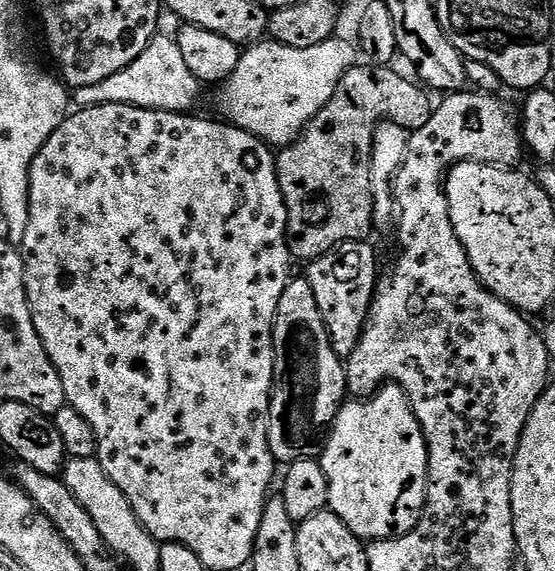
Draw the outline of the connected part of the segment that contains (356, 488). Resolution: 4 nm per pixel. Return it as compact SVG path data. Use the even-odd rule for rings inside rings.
M386 383L371 397L346 400L319 460L327 475L328 508L355 536L366 542L388 541L417 526L425 510L429 456L409 396L398 385Z

